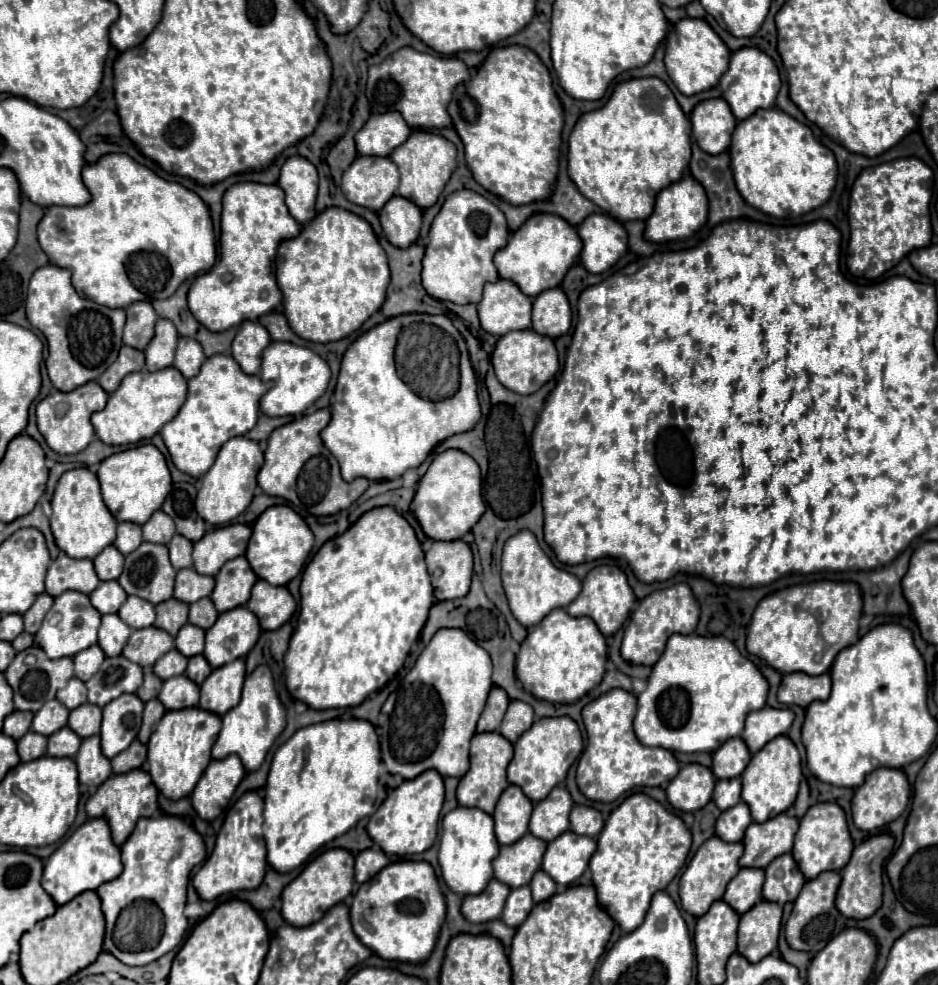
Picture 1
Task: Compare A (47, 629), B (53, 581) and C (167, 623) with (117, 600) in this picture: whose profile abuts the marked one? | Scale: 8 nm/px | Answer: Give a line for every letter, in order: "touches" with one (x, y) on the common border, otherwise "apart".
A: touches (94, 607)
B: touches (95, 588)
C: apart

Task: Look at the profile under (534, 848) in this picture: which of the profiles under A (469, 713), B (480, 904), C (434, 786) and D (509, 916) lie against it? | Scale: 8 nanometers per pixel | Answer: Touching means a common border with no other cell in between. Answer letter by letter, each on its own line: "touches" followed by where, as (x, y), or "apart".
A: apart
B: touches (502, 882)
C: apart
D: touches (519, 886)

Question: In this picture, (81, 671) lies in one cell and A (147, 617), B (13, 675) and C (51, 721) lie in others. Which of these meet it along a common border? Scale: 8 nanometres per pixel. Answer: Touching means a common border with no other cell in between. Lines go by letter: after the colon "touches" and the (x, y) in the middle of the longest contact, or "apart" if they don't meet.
A: apart
B: touches (73, 666)
C: apart

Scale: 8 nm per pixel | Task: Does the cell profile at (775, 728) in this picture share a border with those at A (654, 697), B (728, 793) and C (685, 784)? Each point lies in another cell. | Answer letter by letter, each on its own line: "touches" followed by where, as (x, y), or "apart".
A: touches (746, 717)
B: apart
C: apart

